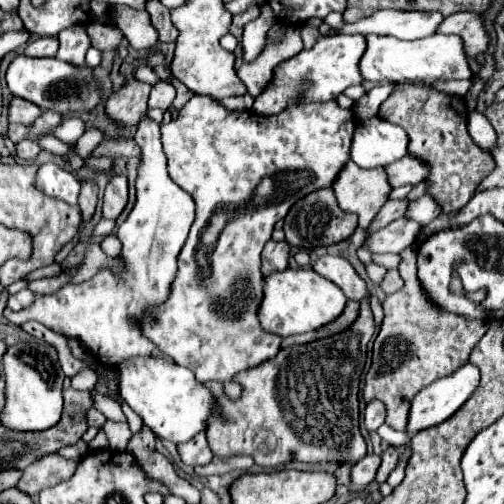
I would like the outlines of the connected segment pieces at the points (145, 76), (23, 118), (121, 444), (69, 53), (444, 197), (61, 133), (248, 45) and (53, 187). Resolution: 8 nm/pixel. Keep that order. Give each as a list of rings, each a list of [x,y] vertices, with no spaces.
[[[139,66],[136,68],[134,71],[134,77],[139,81],[150,83],[151,85],[154,85],[156,81],[160,80],[160,78],[148,66]]]
[[[14,97],[8,105],[8,123],[22,123],[22,125],[32,125],[36,117],[40,117],[40,109],[30,103]]]
[[[106,421],[102,429],[104,429],[104,433],[108,433],[108,429],[110,429],[108,441],[110,441],[110,447],[112,447],[112,449],[118,449],[118,451],[124,451],[124,449],[126,449],[126,445],[128,445],[128,441],[130,441],[130,437],[132,437],[132,433],[130,433],[130,429],[128,429],[128,423]]]
[[[72,25],[68,29],[62,29],[58,33],[60,49],[58,49],[58,59],[66,61],[74,67],[88,67],[86,65],[86,51],[92,47],[92,41],[82,25]]]
[[[398,85],[398,89],[380,105],[380,117],[402,127],[408,133],[408,153],[430,167],[426,183],[428,195],[436,199],[442,211],[458,211],[472,197],[482,177],[494,171],[494,157],[478,147],[468,133],[468,107],[462,97],[424,89],[422,85]]]
[[[68,115],[64,119],[64,123],[54,131],[54,135],[58,139],[62,139],[62,141],[66,141],[66,143],[72,145],[84,131],[86,131],[86,123],[80,117],[76,117],[76,115]]]
[[[262,5],[260,15],[254,21],[244,25],[244,33],[242,33],[242,41],[240,41],[240,45],[244,49],[244,61],[252,61],[252,57],[258,57],[258,53],[262,51],[262,47],[266,43],[264,41],[266,33],[274,25],[274,19],[276,19],[274,11],[268,5]]]
[[[46,163],[38,167],[34,187],[44,195],[66,201],[70,205],[76,205],[76,197],[80,193],[80,183],[76,181],[74,173],[56,163]]]

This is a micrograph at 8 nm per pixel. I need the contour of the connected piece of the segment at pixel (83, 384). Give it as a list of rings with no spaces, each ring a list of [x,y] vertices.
[[[82,369],[80,373],[76,373],[76,375],[72,377],[72,387],[74,387],[74,389],[84,389],[84,391],[88,391],[88,389],[94,389],[96,381],[98,381],[98,377],[96,377],[96,373],[94,373],[92,369]]]

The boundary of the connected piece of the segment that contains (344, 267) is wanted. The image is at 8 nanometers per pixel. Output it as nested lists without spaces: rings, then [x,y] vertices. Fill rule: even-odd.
[[[324,255],[312,261],[312,269],[318,275],[334,281],[348,299],[360,301],[366,295],[366,283],[358,277],[354,267],[338,255]]]

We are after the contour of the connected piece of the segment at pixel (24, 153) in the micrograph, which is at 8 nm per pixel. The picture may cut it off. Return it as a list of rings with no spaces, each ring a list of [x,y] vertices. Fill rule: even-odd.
[[[20,141],[16,143],[16,155],[20,159],[34,159],[40,153],[40,145],[36,141]]]

